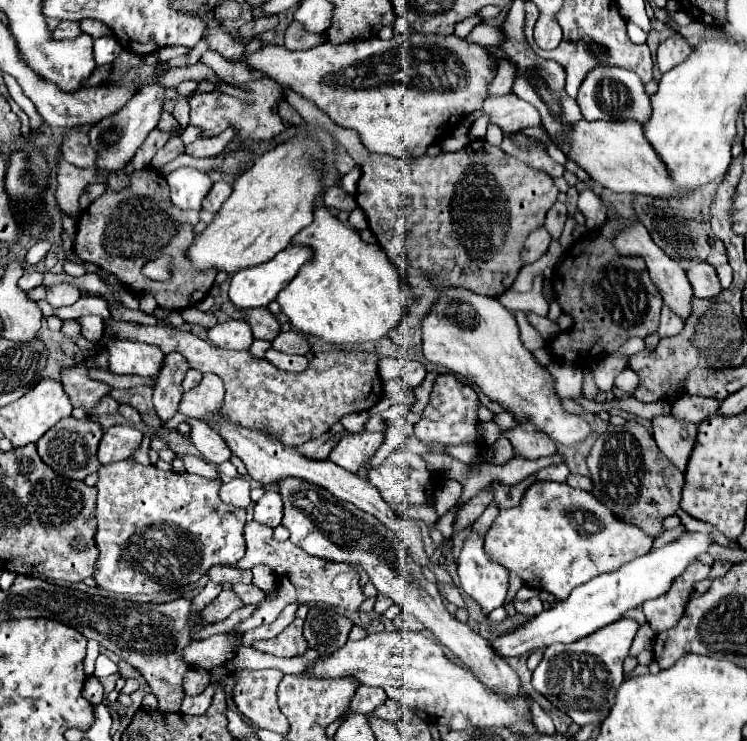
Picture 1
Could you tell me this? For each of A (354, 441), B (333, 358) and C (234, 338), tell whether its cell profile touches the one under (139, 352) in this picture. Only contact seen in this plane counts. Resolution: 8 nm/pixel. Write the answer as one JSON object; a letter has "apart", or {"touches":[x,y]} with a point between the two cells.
{"A":"apart","B":{"touches":[137,340]},"C":"apart"}

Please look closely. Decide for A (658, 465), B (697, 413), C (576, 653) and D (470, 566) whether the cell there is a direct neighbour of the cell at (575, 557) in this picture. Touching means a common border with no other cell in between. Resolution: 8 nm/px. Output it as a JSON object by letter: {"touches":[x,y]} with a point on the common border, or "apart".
{"A":{"touches":[618,516]},"B":"apart","C":"apart","D":{"touches":[492,558]}}

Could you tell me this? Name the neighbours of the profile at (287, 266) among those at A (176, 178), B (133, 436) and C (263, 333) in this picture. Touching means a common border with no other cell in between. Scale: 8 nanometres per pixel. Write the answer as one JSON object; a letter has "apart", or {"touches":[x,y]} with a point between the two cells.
{"A":"apart","B":"apart","C":{"touches":[255,307]}}

